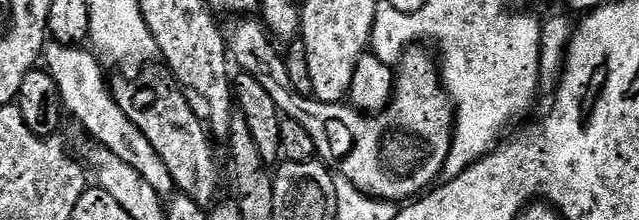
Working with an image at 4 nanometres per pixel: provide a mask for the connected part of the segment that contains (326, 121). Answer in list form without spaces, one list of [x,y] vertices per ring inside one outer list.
[[[239,18],[234,22],[236,23],[235,29],[232,30],[231,36],[229,32],[229,56],[233,61],[234,67],[236,64],[236,69],[238,69],[239,72],[247,72],[253,78],[257,78],[257,83],[269,93],[269,98],[273,98],[273,102],[279,107],[280,113],[282,113],[286,119],[296,120],[297,122],[301,122],[301,126],[305,126],[306,132],[313,137],[316,157],[318,157],[322,163],[326,164],[327,167],[331,169],[332,173],[347,179],[353,187],[369,197],[394,202],[407,202],[412,198],[418,197],[420,194],[426,193],[428,189],[436,183],[434,180],[437,178],[440,179],[440,177],[443,176],[443,167],[449,158],[449,150],[453,142],[453,134],[455,133],[455,105],[452,104],[450,94],[448,94],[446,88],[443,87],[440,65],[437,63],[436,57],[432,55],[432,53],[431,57],[430,54],[423,49],[426,47],[412,46],[403,53],[403,59],[399,61],[397,71],[395,72],[395,93],[392,94],[391,101],[388,102],[386,108],[372,118],[370,115],[361,113],[356,110],[356,108],[352,108],[350,103],[347,102],[341,104],[322,104],[320,100],[316,100],[312,97],[303,97],[293,88],[293,84],[289,80],[289,70],[286,69],[284,53],[280,50],[278,52],[278,50],[275,49],[275,47],[277,47],[276,41],[273,39],[271,33],[267,31],[262,19]]]

